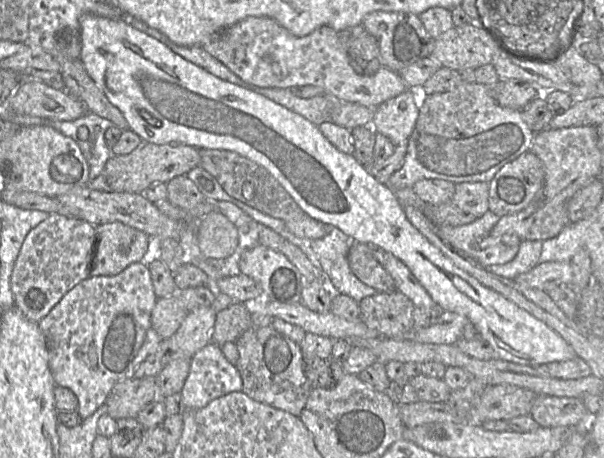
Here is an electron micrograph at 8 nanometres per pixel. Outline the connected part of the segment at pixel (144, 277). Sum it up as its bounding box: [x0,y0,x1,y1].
[38,261,157,419]

